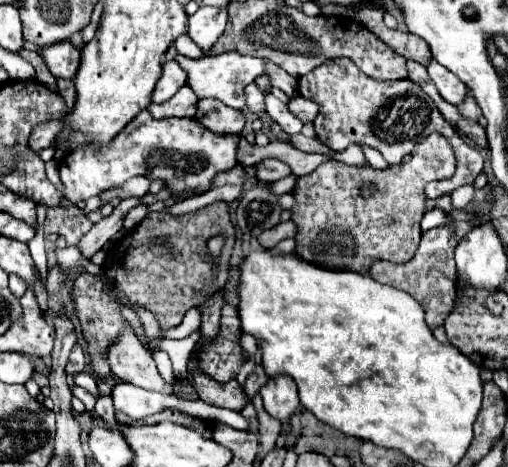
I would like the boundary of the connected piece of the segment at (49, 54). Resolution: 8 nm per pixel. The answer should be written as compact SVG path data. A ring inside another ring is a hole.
M59 42L57 46L45 46L41 50L41 56L55 78L73 80L79 70L81 48L73 46L71 42Z

